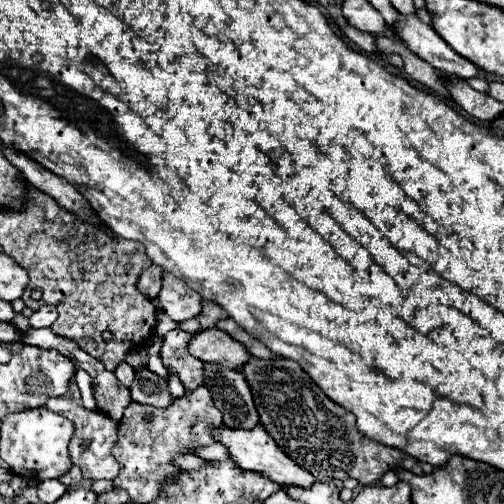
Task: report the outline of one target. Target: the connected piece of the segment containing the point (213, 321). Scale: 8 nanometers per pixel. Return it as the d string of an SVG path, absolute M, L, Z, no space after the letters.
M203 302L203 312L199 314L199 324L203 330L209 330L209 328L215 328L219 320L225 320L229 318L229 314L215 302Z

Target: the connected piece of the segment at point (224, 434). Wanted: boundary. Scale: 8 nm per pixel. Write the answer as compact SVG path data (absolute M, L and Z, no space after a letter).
M221 424L219 428L213 428L211 434L213 434L215 442L221 442L227 448L229 458L243 470L259 472L281 486L291 486L291 484L293 486L311 486L315 482L315 478L307 470L303 470L293 460L289 460L287 454L283 454L283 450L275 444L275 440L271 440L271 436L267 436L267 432L261 424L257 424L251 430L241 430L241 428L233 430L233 428L227 428Z

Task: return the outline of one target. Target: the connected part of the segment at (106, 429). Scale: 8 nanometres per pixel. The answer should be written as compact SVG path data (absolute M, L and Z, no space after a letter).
M65 396L51 398L51 400L47 400L45 406L49 410L65 416L67 420L71 420L75 424L75 438L71 438L69 456L71 456L71 462L81 468L83 478L89 478L89 480L101 480L101 478L113 480L117 476L117 472L119 472L119 464L111 454L111 448L117 442L117 422L113 422L109 416L105 416L99 410L87 410L81 404L77 404L75 400L65 398Z

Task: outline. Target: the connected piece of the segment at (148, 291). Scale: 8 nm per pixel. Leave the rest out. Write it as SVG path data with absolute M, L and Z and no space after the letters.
M159 266L148 268L142 273L136 286L145 296L153 300L159 294L159 288L163 286L163 268Z

